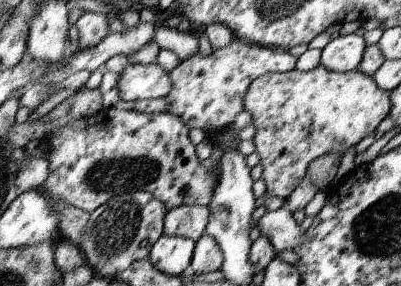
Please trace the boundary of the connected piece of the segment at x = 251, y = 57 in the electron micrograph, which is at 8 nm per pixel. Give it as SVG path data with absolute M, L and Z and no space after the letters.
M233 38L224 49L213 50L212 55L198 54L168 73L172 82L170 93L164 97L170 107L165 113L180 117L188 129L198 127L207 133L209 141L216 133L232 128L236 115L245 110L244 97L250 84L257 78L270 72L287 72L295 69L296 55L282 48L256 45L245 40Z

